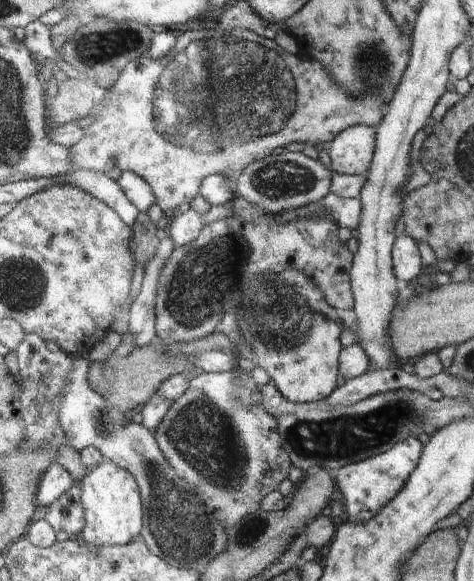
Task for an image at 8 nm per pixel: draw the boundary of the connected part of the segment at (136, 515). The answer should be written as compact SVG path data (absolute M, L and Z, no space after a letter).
M106 460L100 467L90 469L78 484L81 487L84 528L79 534L86 544L94 547L116 547L140 537L144 525L144 509L138 485L130 471Z

